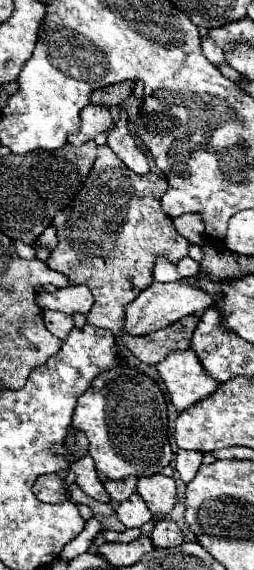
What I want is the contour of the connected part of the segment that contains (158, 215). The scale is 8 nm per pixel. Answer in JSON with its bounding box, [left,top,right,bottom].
[46,145,200,363]

